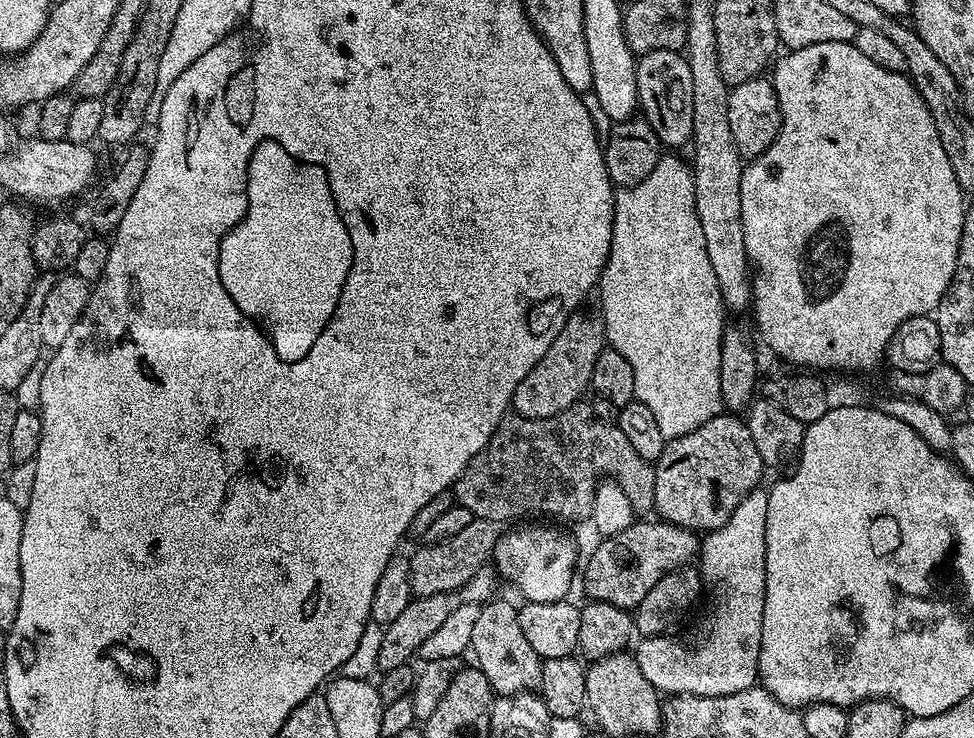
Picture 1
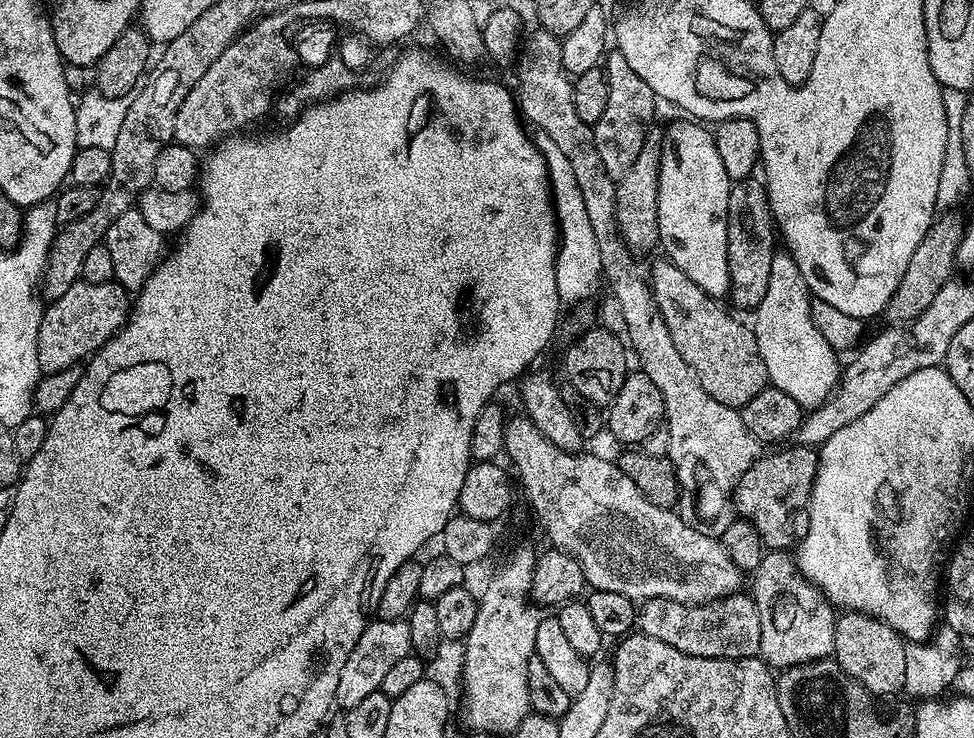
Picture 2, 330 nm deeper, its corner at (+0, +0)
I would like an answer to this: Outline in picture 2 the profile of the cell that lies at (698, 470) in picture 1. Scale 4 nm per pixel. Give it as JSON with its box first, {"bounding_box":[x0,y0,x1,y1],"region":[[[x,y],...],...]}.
{"bounding_box":[734,446,818,546],"region":[[[796,446],[793,452],[780,452],[784,450],[772,450],[767,454],[761,455],[742,474],[742,478],[736,482],[736,491],[734,493],[734,508],[743,519],[747,520],[752,527],[756,528],[760,535],[769,545],[780,546],[784,540],[784,535],[788,532],[788,523],[792,520],[792,515],[796,511],[807,509],[808,497],[812,494],[812,477],[811,471],[804,472],[804,468],[811,469],[815,465],[818,456],[811,447]]]}

